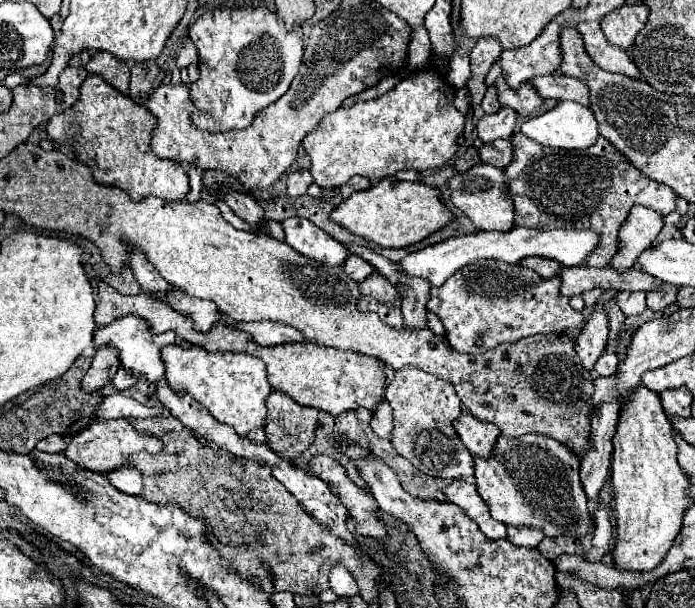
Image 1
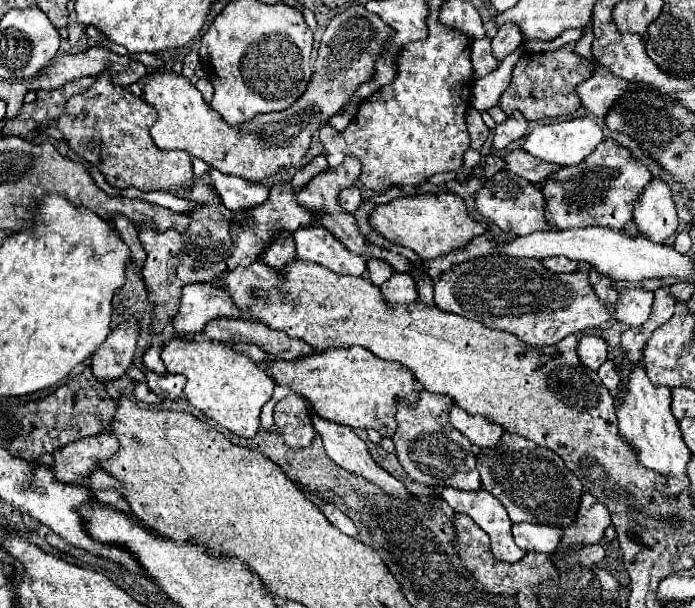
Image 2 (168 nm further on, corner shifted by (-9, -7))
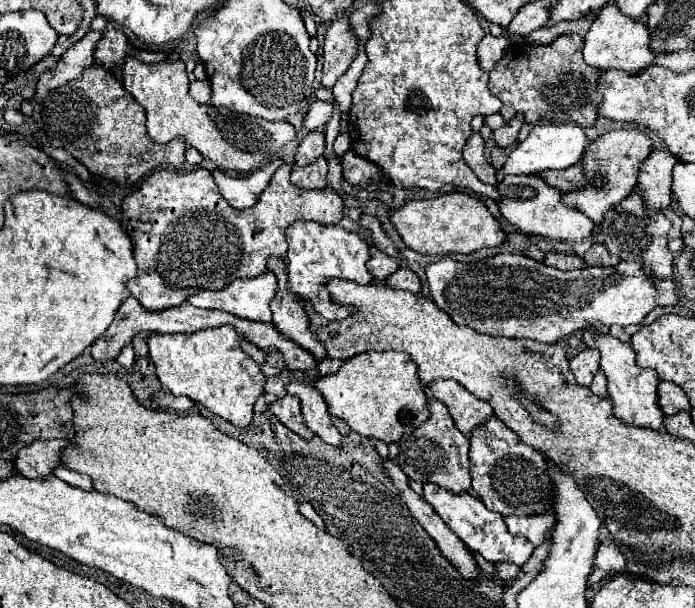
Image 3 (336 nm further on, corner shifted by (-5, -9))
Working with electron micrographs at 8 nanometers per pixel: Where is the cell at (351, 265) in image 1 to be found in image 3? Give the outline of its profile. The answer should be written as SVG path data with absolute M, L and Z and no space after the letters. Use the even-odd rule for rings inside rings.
M375 250L367 262L367 270L373 276L375 282L383 282L389 274L393 274L399 268L399 258L391 258L379 250Z

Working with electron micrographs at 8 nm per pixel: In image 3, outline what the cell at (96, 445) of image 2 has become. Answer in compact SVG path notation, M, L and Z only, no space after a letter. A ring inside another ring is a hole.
M37 440L31 446L19 450L13 466L25 478L45 478L59 464L63 464L61 452L67 446L71 446L71 442L67 440Z

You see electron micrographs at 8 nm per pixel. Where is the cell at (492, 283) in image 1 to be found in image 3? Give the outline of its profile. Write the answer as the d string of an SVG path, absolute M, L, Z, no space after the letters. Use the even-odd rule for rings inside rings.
M497 254L497 256L491 256L491 258L485 258L485 260L477 260L477 262L457 262L457 260L451 260L451 258L443 258L439 262L433 262L427 266L427 280L429 280L429 290L431 290L431 298L433 302L445 310L453 322L457 324L467 324L471 326L473 330L481 332L481 334L489 334L489 336L507 336L507 338L533 338L537 342L545 342L545 344L551 344L551 342L557 342L561 340L563 336L567 334L573 334L577 330L585 330L585 328L591 328L595 322L603 324L603 326L611 326L611 324L619 324L619 326L631 326L631 324L641 324L645 320L645 316L657 308L657 306L677 306L677 294L675 294L675 282L669 278L669 280L663 280L661 284L659 282L653 282L647 278L647 274L641 270L641 266L637 262L619 262L619 266L615 266L615 270L607 270L607 268L599 268L599 266L585 266L585 268L579 268L579 270L569 270L569 272L559 272L555 268L549 268L533 258L527 258L527 256L515 256L515 254Z

